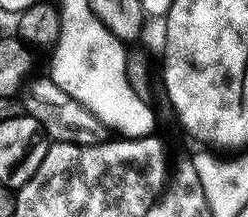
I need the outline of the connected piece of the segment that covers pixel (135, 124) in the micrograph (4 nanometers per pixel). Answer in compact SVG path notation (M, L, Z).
M115 34L111 38L58 38L58 43L53 46L49 55L51 58L48 76L59 88L68 92L72 100L76 100L81 106L88 108L92 116L99 118L107 131L119 130L122 138L148 138L155 133L154 110L149 106L146 98L136 96L132 85L128 82L125 71L127 51L127 47Z

